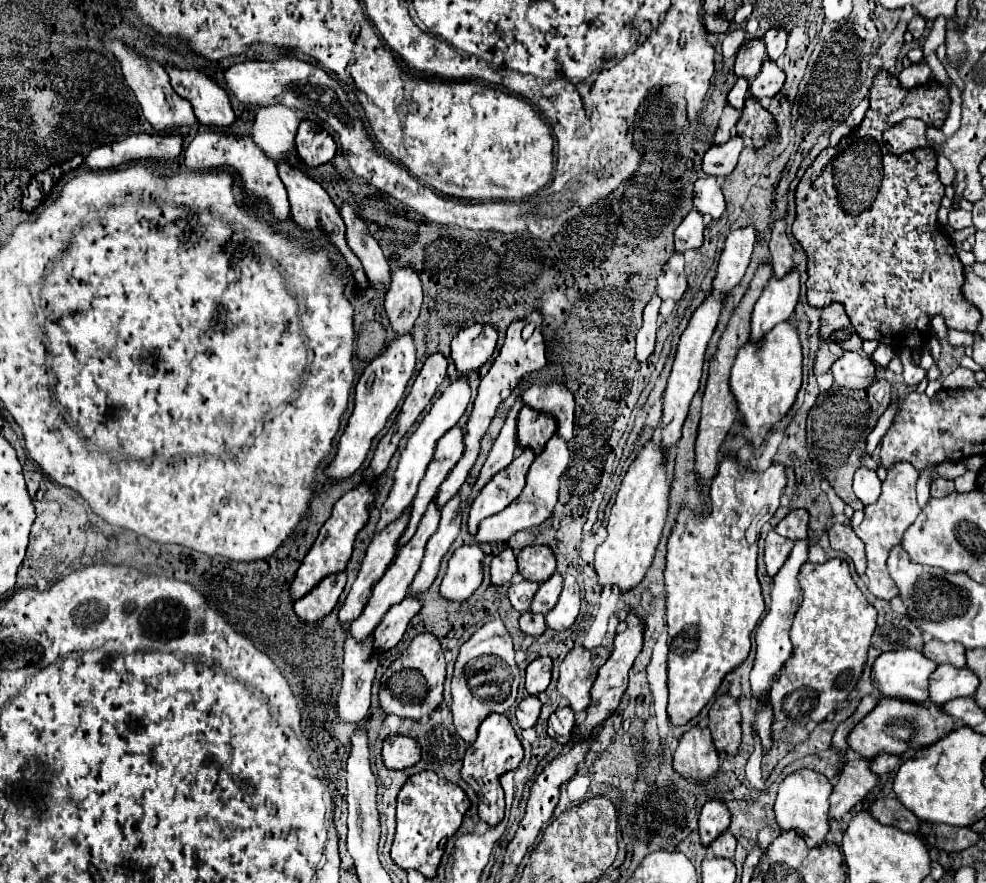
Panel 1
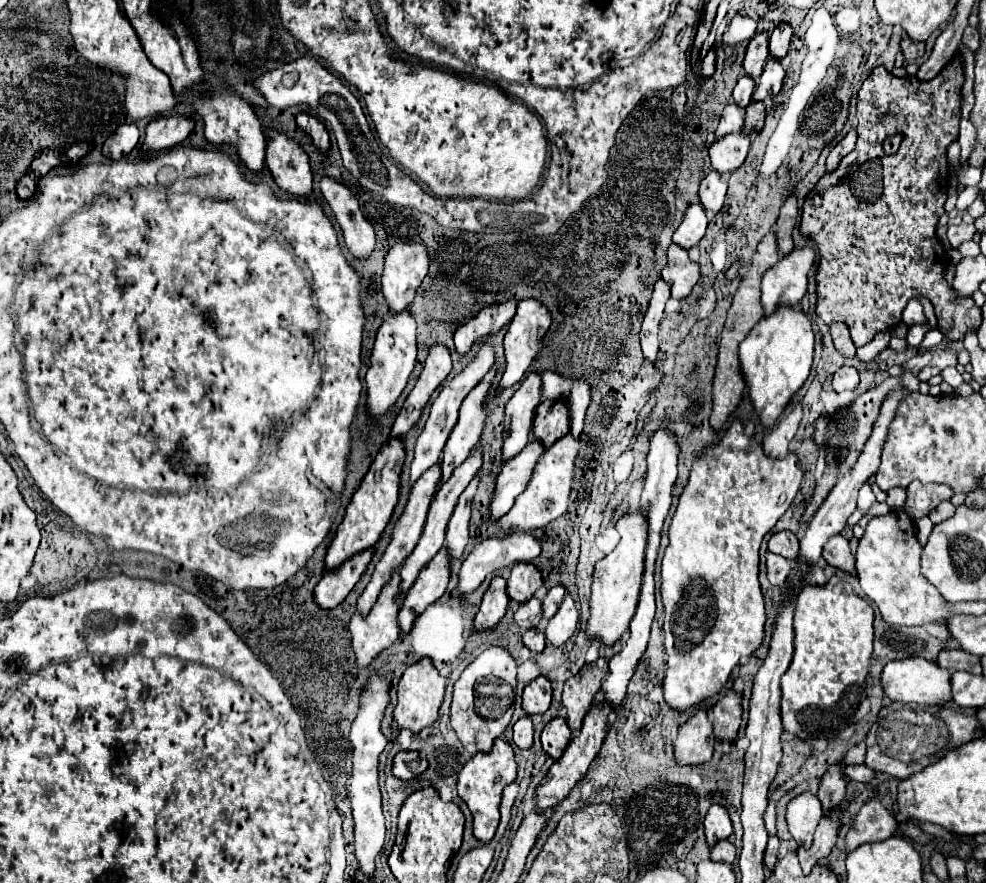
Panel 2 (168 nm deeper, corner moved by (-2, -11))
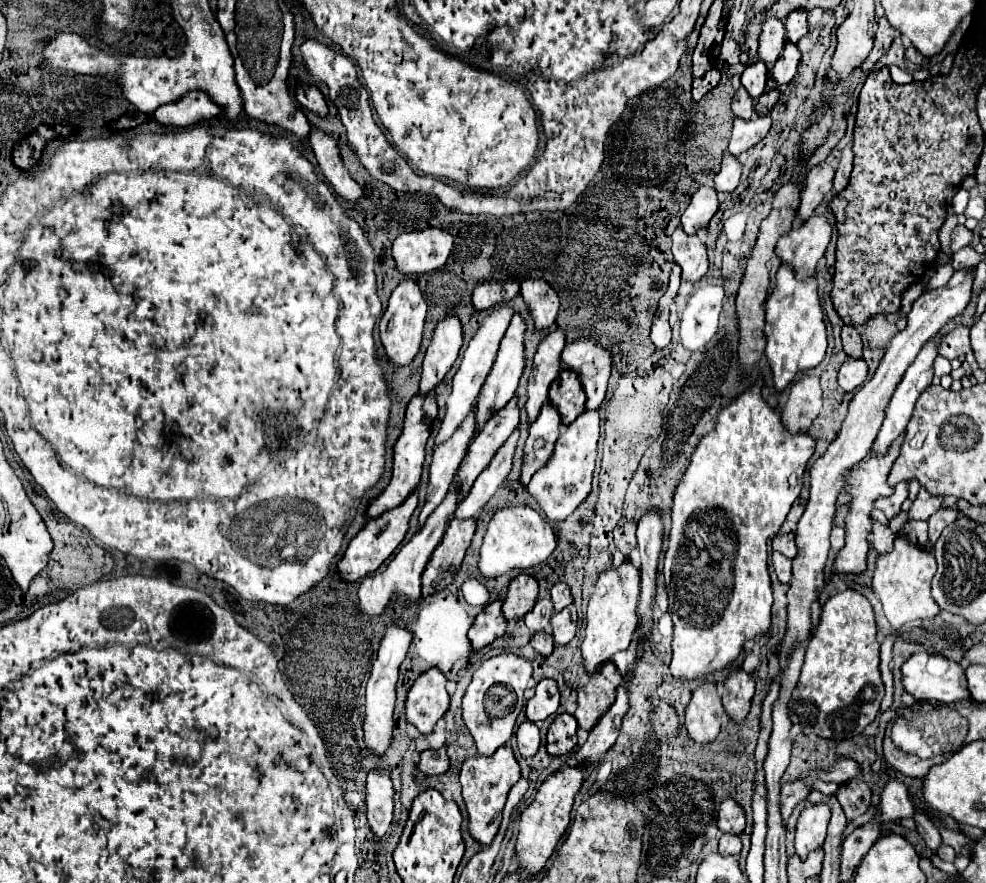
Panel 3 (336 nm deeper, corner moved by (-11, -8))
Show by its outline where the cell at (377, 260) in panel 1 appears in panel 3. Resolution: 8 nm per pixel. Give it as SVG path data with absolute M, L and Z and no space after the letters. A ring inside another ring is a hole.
M313 129L311 135L309 135L309 143L311 143L313 151L315 151L321 173L333 185L335 193L339 197L343 197L345 201L359 203L363 199L363 189L347 173L347 169L345 169L345 165L341 161L339 149L337 149L337 141L331 135L325 135L319 129Z

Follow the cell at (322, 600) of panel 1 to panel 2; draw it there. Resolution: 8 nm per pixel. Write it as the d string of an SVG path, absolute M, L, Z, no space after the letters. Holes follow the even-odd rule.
M374 546L366 548L366 552L354 554L350 560L342 562L338 568L326 570L314 590L316 602L322 608L338 606L348 596L348 592L354 588L354 584L360 580L360 576L368 568L372 556L374 556Z

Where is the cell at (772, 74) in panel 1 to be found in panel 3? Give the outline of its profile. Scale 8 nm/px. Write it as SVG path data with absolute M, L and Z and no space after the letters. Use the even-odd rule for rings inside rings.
M787 41L781 57L777 59L777 63L773 65L773 69L771 69L771 73L769 73L771 79L773 79L777 85L787 85L787 83L795 77L795 73L797 73L799 57L801 57L801 55L799 55L799 51L797 51L797 45L793 45L793 43Z

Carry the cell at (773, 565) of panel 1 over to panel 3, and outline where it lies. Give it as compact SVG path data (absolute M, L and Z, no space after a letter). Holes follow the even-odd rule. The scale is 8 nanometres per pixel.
M773 551L771 553L771 561L773 561L773 567L775 567L775 573L777 573L777 579L781 583L789 583L791 581L791 559L787 559L783 553L779 551Z

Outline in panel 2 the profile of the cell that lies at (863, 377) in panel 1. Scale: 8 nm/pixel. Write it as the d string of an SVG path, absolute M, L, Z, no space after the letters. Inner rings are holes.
M842 366L840 370L836 370L834 378L832 378L832 386L836 392L844 392L844 390L854 390L858 386L858 370L852 366Z

